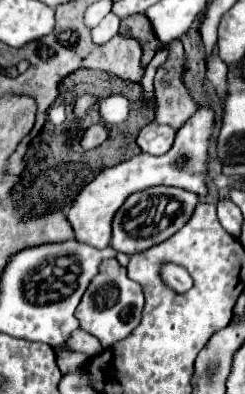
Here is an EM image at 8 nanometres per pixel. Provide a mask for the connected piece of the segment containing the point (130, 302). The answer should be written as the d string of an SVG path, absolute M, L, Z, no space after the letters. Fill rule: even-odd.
M110 258L102 262L102 268L98 276L90 282L86 294L82 296L82 302L78 306L78 320L80 328L84 328L88 334L96 336L102 344L102 348L112 348L116 342L124 340L134 332L134 328L140 324L142 318L142 308L144 308L144 292L140 284L130 280L126 276L126 268L122 268L116 258Z

